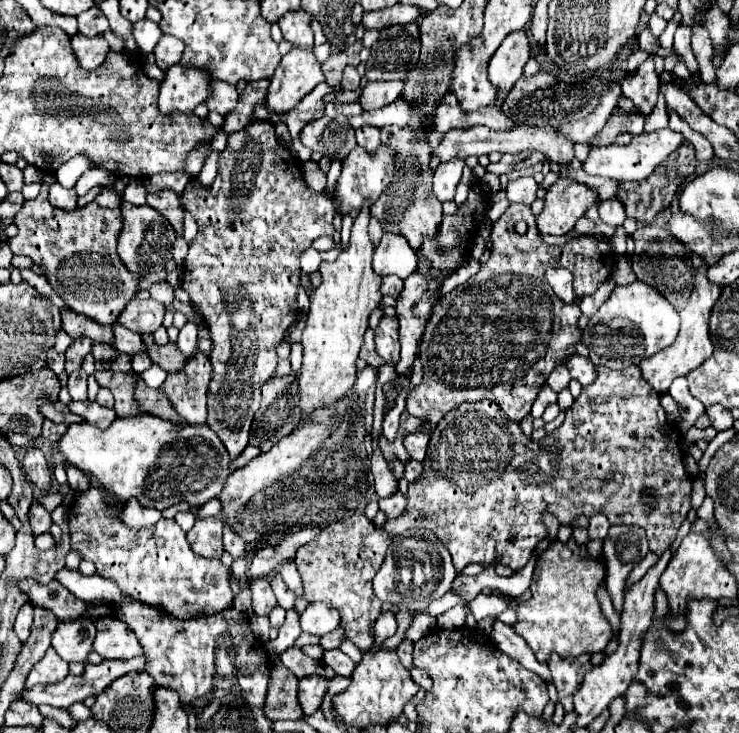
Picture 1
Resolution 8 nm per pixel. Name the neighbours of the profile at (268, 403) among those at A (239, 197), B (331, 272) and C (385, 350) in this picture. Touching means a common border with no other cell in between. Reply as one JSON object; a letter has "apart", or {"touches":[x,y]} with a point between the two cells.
{"A":{"touches":[258,408]},"B":{"touches":[298,397]},"C":"apart"}

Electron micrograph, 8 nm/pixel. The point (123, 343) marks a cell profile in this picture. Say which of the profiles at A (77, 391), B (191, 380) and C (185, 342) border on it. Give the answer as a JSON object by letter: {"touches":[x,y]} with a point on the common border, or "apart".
{"A":"apart","B":"apart","C":"apart"}

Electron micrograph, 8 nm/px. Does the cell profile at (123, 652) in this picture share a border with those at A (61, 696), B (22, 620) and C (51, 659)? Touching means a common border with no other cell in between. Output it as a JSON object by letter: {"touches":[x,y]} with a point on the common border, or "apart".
{"A":{"touches":[122,659]},"B":"apart","C":"apart"}

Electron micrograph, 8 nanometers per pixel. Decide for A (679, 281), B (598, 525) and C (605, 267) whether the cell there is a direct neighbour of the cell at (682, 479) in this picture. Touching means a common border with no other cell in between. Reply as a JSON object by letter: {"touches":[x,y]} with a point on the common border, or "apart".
{"A":{"touches":[646,381]},"B":{"touches":[602,513]},"C":{"touches":[479,401]}}

